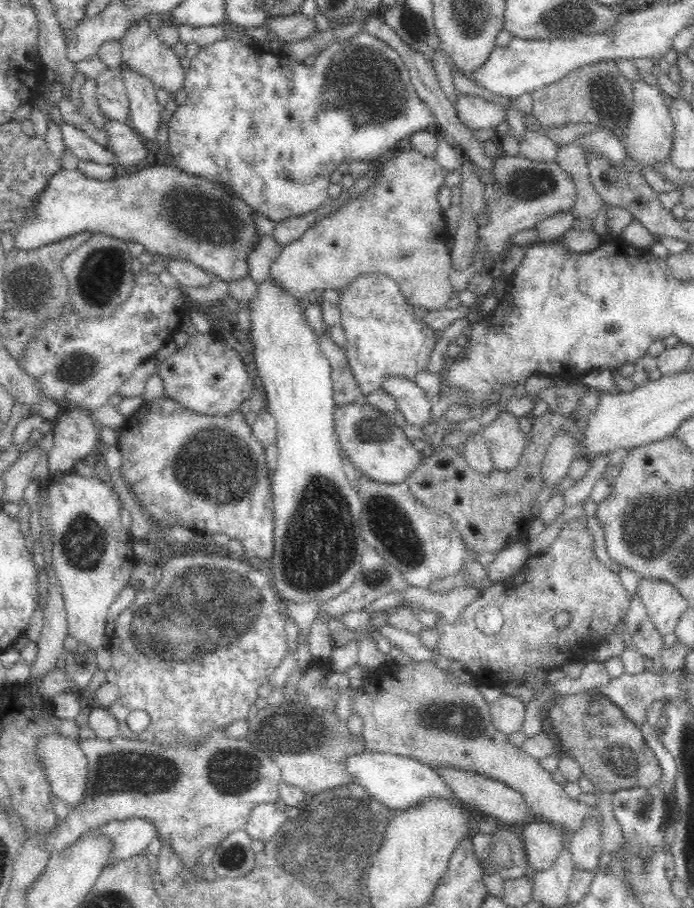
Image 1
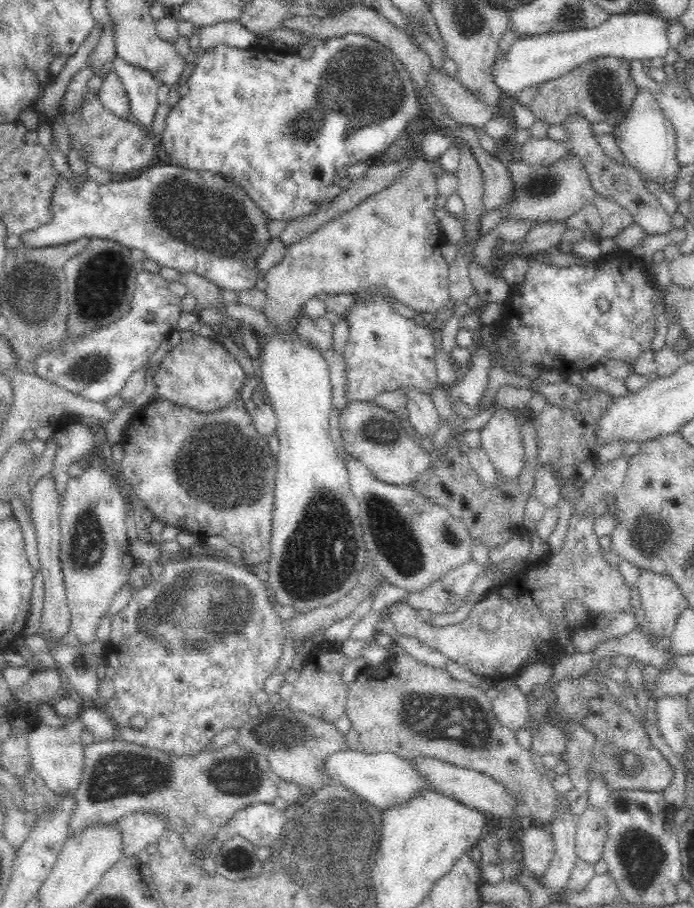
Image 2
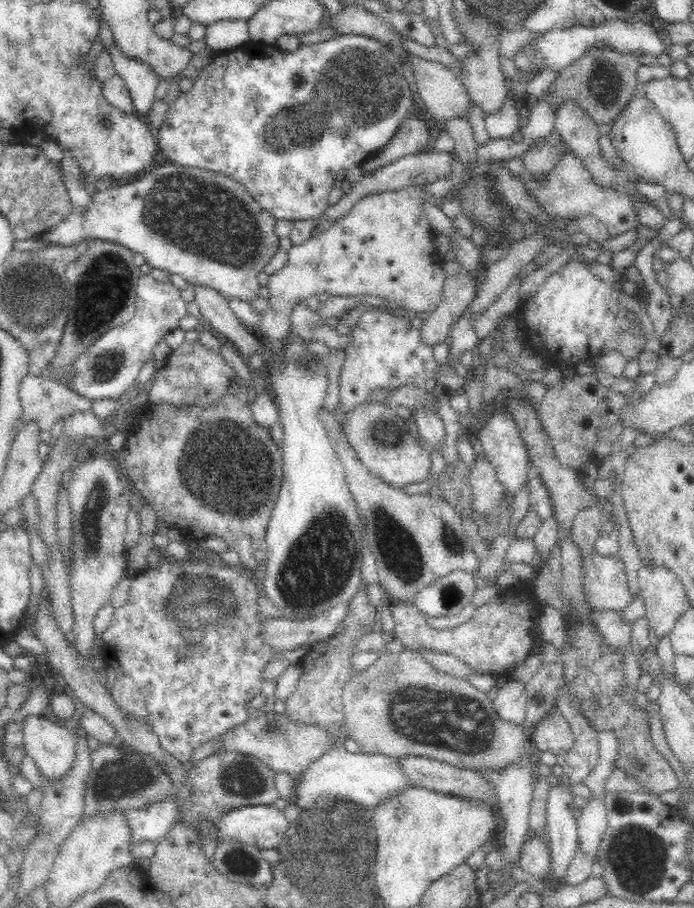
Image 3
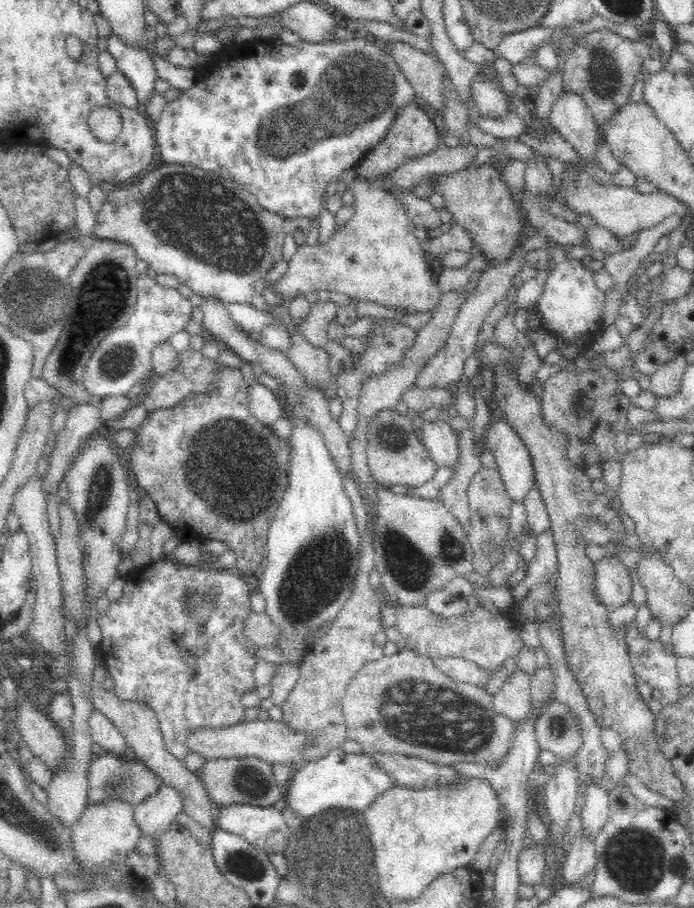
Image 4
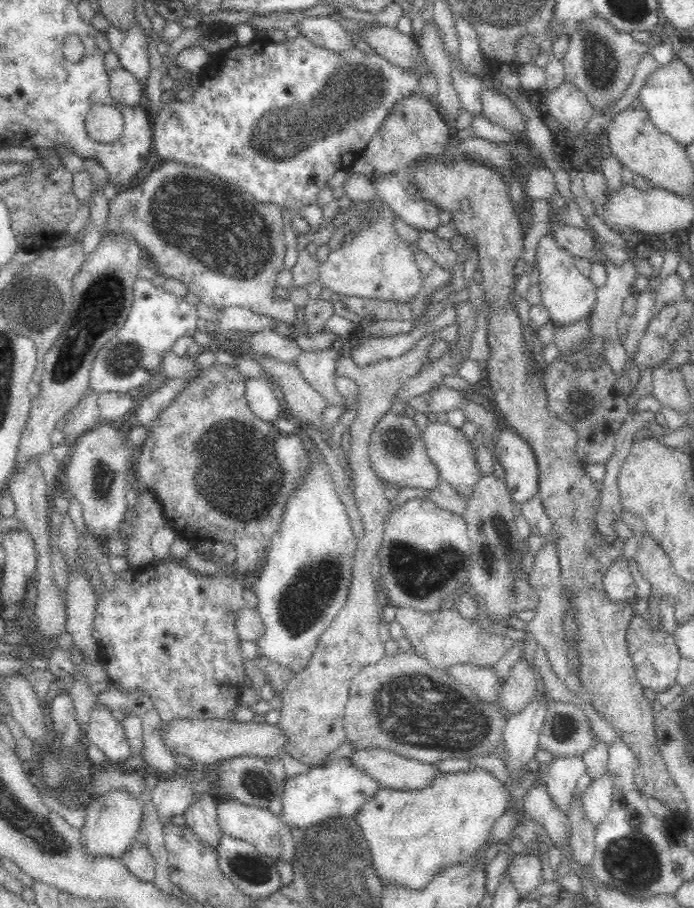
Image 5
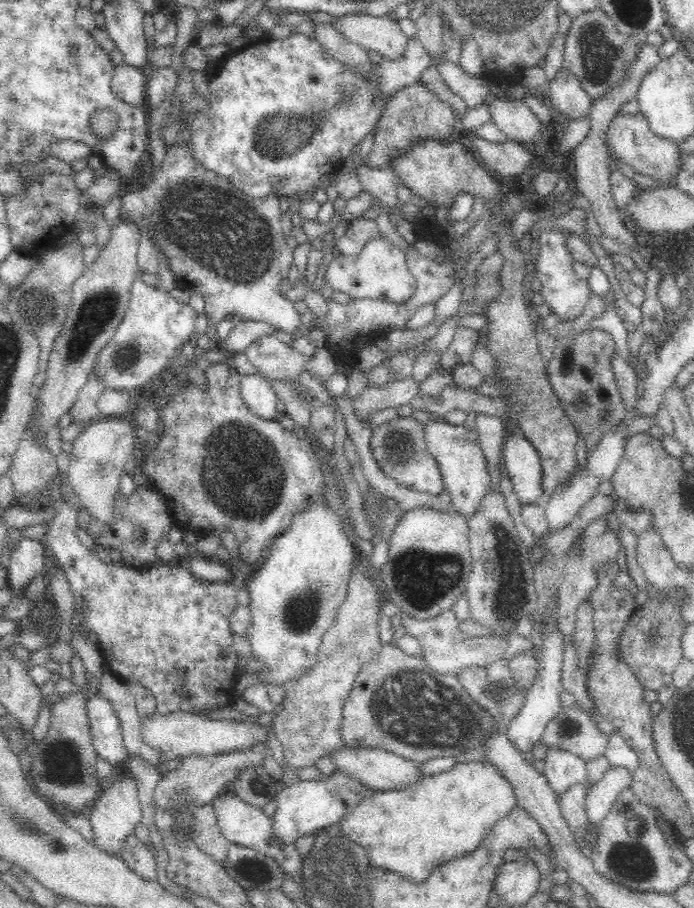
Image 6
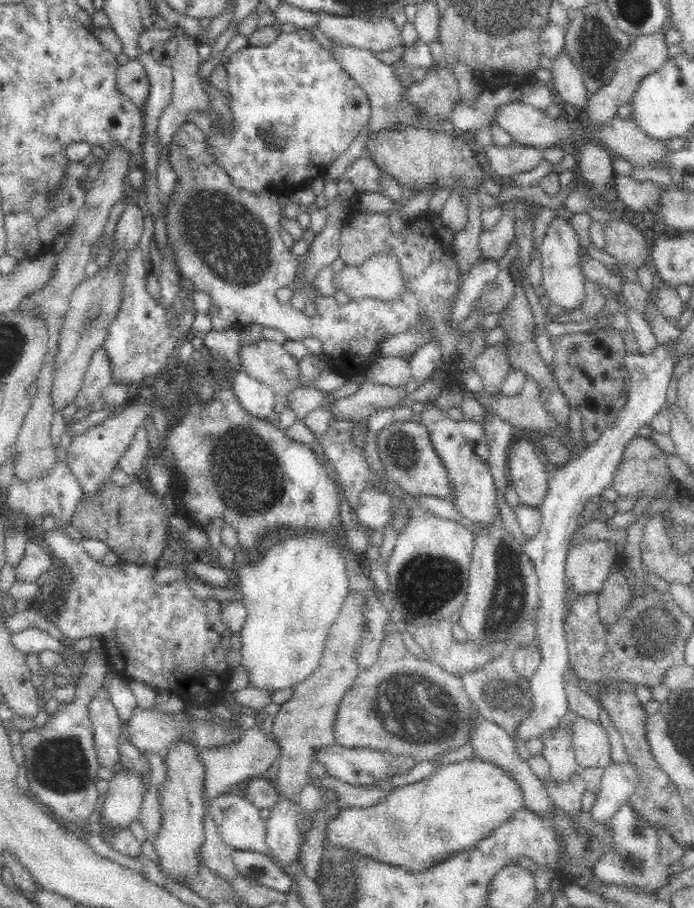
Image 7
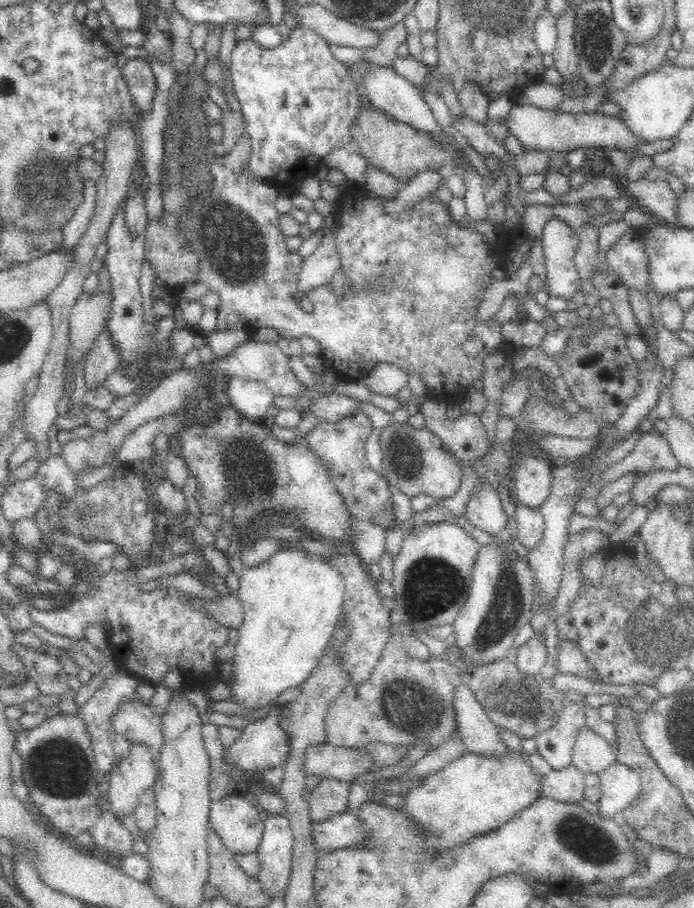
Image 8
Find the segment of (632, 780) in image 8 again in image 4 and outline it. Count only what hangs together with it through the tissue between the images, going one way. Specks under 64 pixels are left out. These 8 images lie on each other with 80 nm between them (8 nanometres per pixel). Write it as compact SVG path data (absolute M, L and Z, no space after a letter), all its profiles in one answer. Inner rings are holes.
M594 780L585 790L584 796L585 803L581 809L583 830L595 836L597 831L604 826L604 822L608 820L608 790L604 788L601 781Z

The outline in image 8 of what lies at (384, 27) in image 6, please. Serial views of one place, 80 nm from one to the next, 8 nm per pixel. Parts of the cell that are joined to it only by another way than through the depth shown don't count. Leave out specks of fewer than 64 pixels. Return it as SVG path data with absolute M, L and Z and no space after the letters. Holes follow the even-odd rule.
M321 4L295 5L297 26L308 28L320 35L328 44L340 47L373 48L380 40L380 33L338 18Z

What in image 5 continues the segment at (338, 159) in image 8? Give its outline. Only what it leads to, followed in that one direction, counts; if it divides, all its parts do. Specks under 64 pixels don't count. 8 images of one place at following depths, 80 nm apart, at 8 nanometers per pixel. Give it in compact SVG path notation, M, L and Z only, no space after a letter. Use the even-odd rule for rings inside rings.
M396 172L376 176L371 179L371 183L375 188L375 194L395 210L406 224L422 231L435 231L440 223L439 209L422 199L411 199L408 188L400 184Z

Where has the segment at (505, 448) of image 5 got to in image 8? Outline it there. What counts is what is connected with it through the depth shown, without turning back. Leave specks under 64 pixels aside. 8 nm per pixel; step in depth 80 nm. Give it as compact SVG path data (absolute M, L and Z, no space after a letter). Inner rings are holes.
M534 453L522 456L514 470L514 494L520 505L540 508L550 496L553 484L552 465Z

